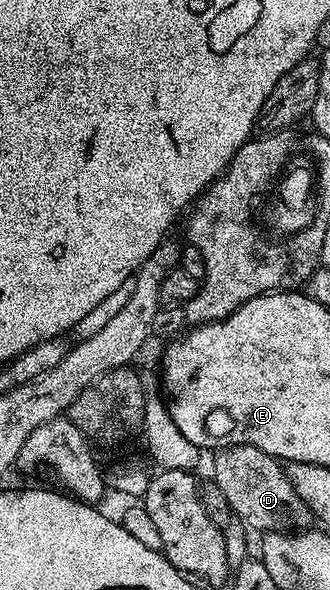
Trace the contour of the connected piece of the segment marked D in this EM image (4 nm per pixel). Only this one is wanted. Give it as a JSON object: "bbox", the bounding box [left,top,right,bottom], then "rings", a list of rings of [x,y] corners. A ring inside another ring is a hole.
{"bbox":[211,445,313,533],"rings":[[[254,445],[222,447],[215,455],[211,478],[229,501],[233,516],[245,528],[253,527],[259,533],[288,533],[293,529],[308,529],[313,526],[312,510],[304,504],[302,497],[298,497],[298,493],[294,493],[294,485],[290,485],[288,472],[281,460],[262,453],[262,449],[254,449]]]}

